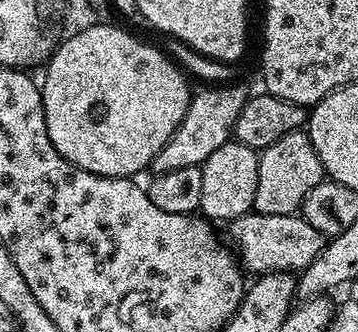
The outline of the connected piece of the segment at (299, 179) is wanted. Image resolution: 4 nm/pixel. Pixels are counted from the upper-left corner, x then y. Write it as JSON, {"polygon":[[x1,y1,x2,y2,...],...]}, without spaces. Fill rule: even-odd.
{"polygon":[[306,130,285,133,285,137,273,141,259,152,254,210,261,215,296,214,302,208,305,197,309,197,309,189,322,183,324,178,325,172,317,157,317,149,313,149,313,141]]}

